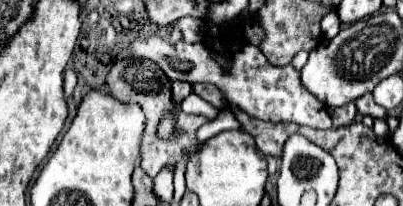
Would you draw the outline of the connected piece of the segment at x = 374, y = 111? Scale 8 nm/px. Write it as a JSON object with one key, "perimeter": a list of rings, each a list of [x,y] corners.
{"perimeter":[[[370,93],[368,95],[362,95],[358,101],[355,101],[355,105],[358,112],[362,115],[372,115],[372,117],[382,117],[382,119],[386,117],[386,109],[380,107],[380,105],[376,105],[372,101]]]}

